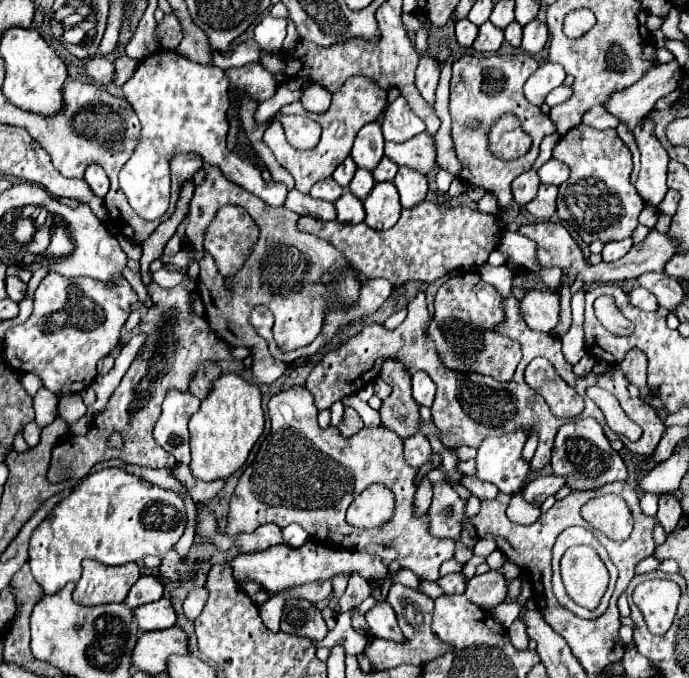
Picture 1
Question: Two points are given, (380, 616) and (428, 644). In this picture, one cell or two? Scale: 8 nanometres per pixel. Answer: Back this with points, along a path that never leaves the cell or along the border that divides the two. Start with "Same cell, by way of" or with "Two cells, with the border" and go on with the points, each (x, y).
Two cells, with the border (386, 600), (396, 612), (397, 622), (406, 638), (406, 642)

